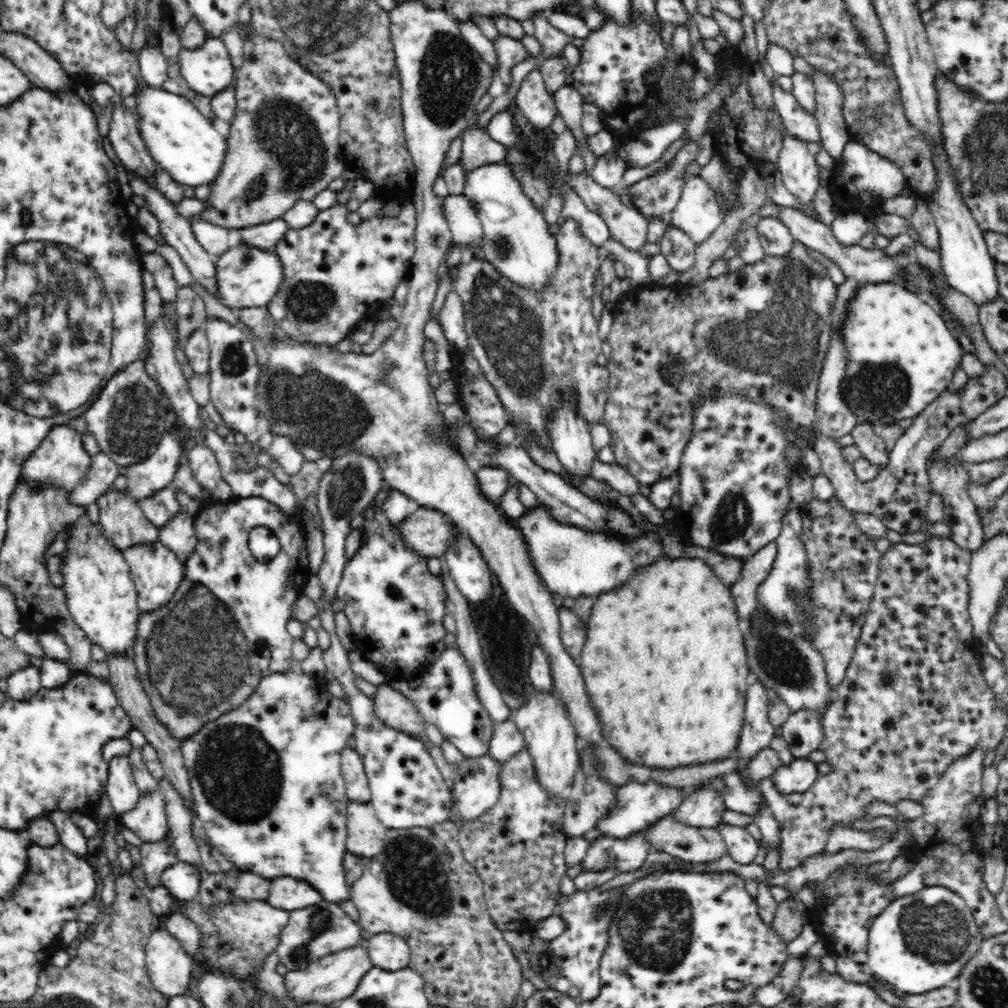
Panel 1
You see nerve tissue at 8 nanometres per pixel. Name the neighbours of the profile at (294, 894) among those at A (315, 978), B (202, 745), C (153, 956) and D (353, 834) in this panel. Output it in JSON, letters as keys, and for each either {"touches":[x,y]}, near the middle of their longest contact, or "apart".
{"A":"apart","B":{"touches":[301,880]},"C":"apart","D":"apart"}

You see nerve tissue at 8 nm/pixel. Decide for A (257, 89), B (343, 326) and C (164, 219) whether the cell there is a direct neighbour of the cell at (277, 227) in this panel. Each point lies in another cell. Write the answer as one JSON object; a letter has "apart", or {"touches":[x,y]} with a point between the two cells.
{"A":{"touches":[260,223]},"B":{"touches":[281,237]},"C":"apart"}

